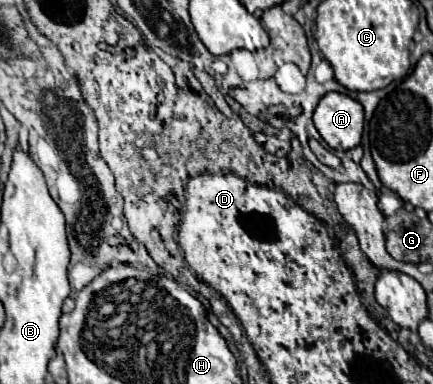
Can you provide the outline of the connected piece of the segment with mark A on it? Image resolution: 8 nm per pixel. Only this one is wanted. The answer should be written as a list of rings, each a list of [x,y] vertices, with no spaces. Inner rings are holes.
[[[326,93],[314,111],[314,125],[328,147],[348,151],[360,145],[364,109],[344,93]]]

